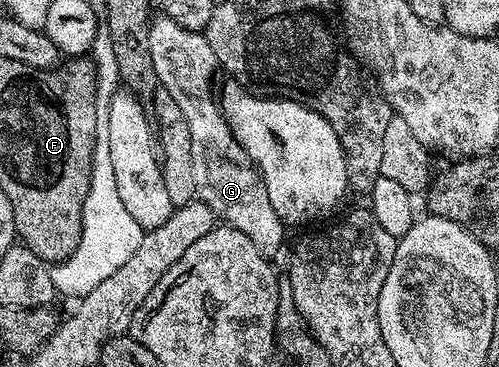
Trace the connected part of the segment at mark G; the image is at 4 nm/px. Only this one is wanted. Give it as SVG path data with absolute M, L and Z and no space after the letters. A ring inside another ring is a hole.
M167 16L151 19L148 39L157 83L174 96L178 108L182 108L182 116L186 116L186 128L190 128L190 160L194 163L196 198L205 202L221 223L246 232L264 255L272 256L284 242L286 226L270 204L260 171L249 162L220 112L214 86L212 90L212 77L216 70L218 74L214 48L210 48L201 31L182 28L182 24Z

